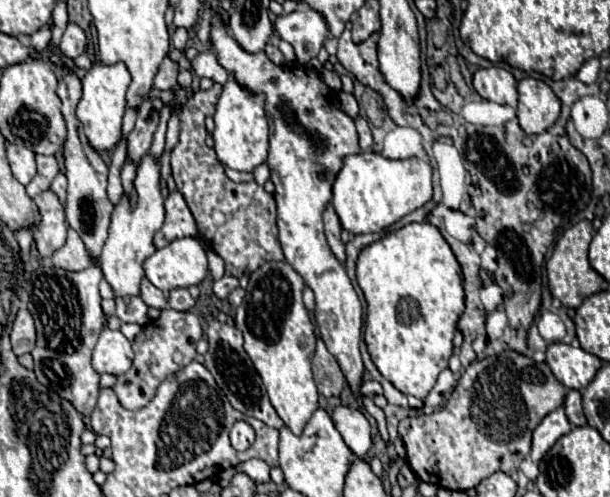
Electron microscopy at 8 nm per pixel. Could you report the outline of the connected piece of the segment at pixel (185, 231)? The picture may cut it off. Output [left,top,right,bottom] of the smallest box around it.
[155,189,197,247]

